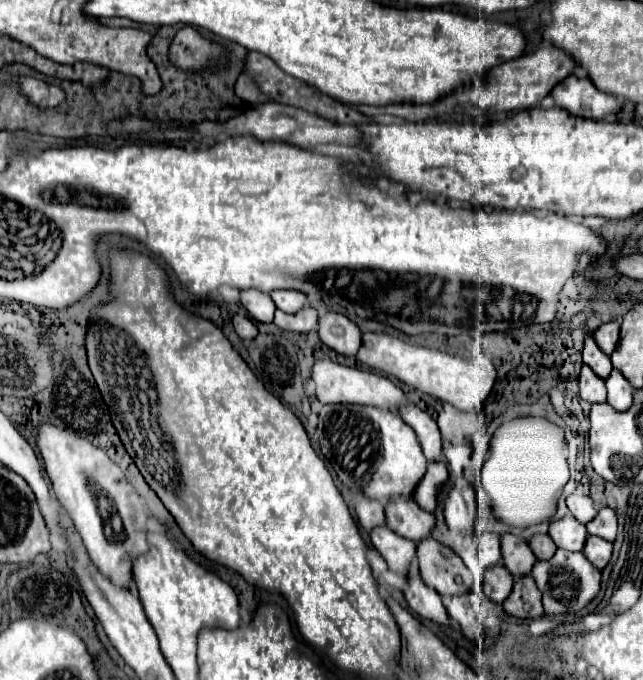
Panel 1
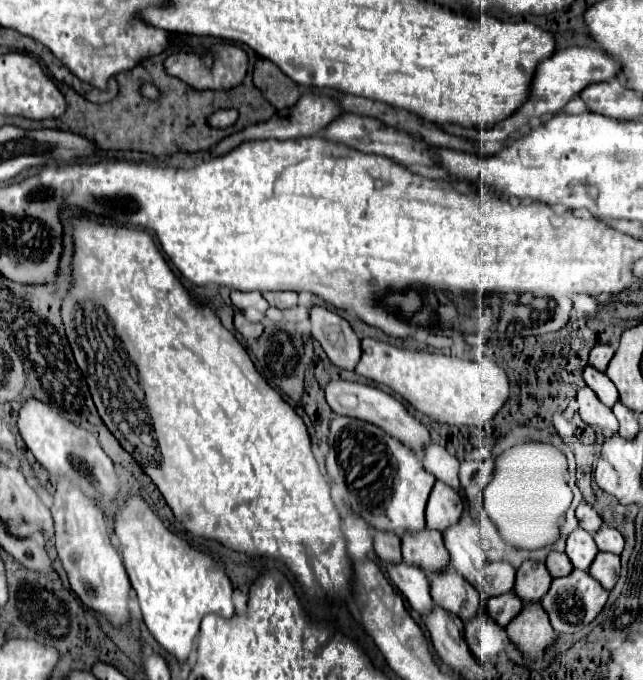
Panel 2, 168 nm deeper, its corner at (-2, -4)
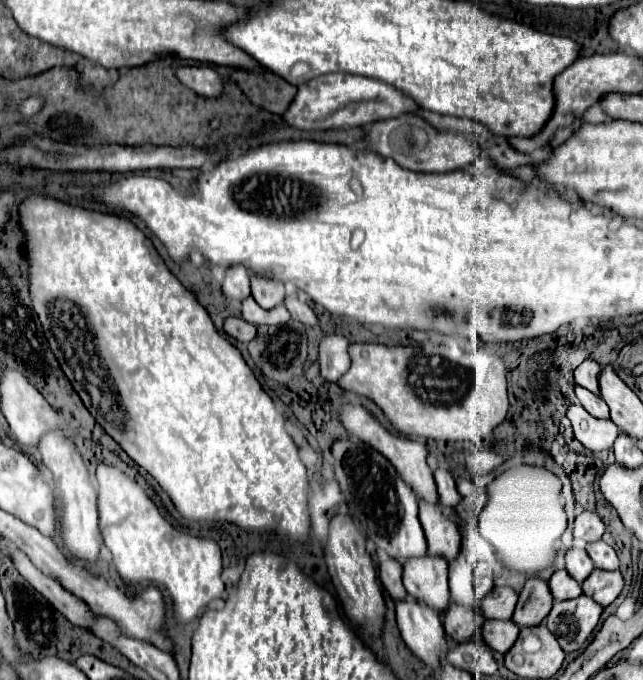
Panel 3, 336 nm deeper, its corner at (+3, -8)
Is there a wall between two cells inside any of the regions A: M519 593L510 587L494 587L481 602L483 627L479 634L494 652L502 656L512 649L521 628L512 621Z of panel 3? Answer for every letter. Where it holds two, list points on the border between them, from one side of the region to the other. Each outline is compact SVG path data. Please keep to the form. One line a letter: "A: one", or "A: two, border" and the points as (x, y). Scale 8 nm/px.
A: two, border (511, 619), (485, 618), (483, 620)

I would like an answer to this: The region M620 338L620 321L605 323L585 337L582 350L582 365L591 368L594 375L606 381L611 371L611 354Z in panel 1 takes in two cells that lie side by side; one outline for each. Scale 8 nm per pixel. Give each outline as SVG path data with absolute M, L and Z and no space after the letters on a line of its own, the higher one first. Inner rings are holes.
M620 321L605 323L591 333L598 348L608 357L615 350L620 338Z
M591 334L585 337L584 348L582 350L582 365L591 368L594 375L602 381L606 381L611 371L614 370L610 357L605 355L601 348L597 347Z

